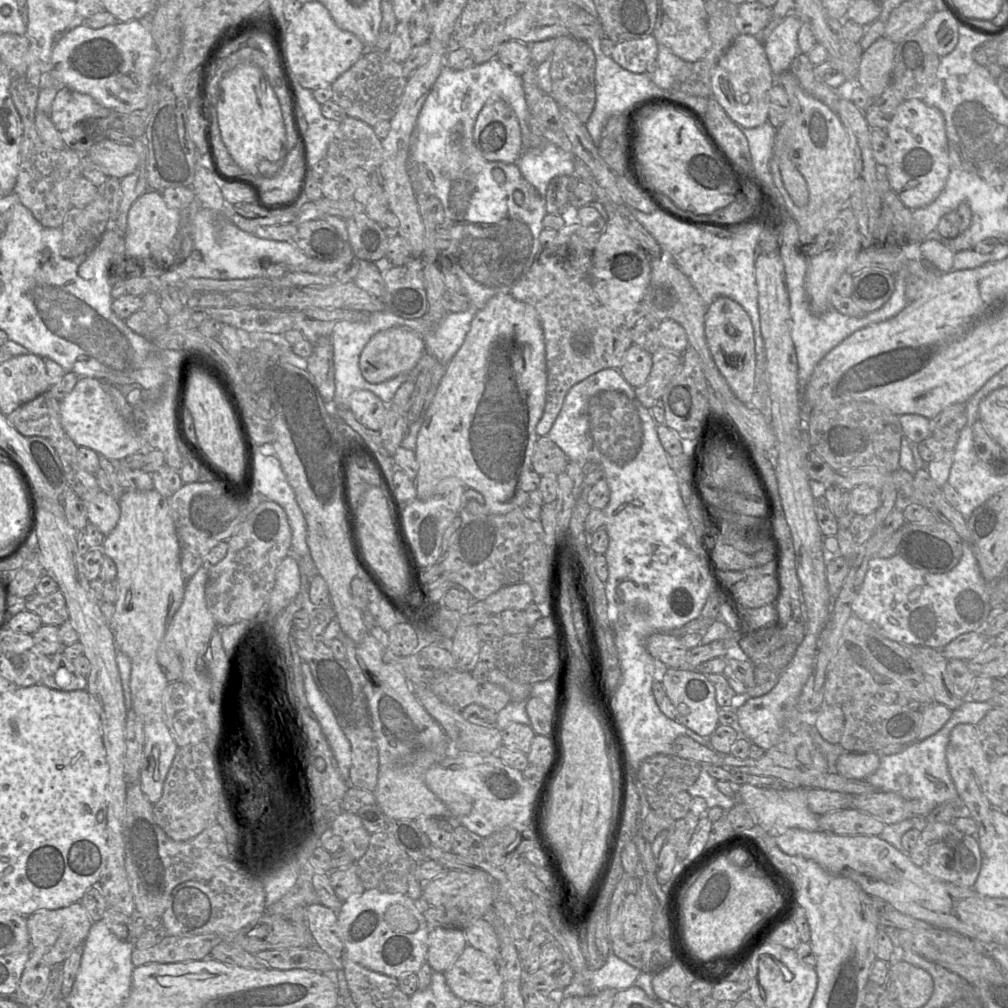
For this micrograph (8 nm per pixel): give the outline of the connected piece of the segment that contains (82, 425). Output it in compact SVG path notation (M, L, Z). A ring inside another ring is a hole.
M79 377L71 393L61 401L60 419L65 432L78 447L92 449L112 462L119 462L144 448L116 410L105 386L95 378Z

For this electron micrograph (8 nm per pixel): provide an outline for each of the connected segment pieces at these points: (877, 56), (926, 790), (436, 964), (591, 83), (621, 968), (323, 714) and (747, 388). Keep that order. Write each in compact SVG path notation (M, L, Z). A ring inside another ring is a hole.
M881 37L863 51L856 81L873 99L891 84L895 44Z
M967 698L959 708L952 711L947 723L934 735L925 740L915 741L906 745L897 754L879 755L879 767L866 780L876 791L892 792L904 800L918 799L925 801L931 806L931 809L946 802L960 804L946 761L946 749L950 734L958 724L977 726L992 708L989 702L975 702Z
M448 926L431 929L426 961L433 971L444 973L467 945L463 928Z
M558 37L551 55L551 95L559 105L574 113L585 124L590 118L596 101L595 56L585 40Z
M611 953L598 970L574 973L571 983L557 996L561 998L596 994L603 989L623 990L634 986L641 971Z
M302 661L301 669L308 704L332 749L342 778L349 785L350 768L352 765L351 744L338 725L332 709L319 692L309 665Z
M718 296L707 308L705 337L713 360L726 379L735 396L744 404L750 404L755 384L755 345L754 330L750 317L734 300Z

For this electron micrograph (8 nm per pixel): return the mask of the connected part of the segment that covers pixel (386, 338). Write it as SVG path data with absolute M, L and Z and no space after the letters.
M408 327L389 328L375 334L365 345L359 357L359 368L368 382L378 384L412 371L425 351L425 341L415 331Z

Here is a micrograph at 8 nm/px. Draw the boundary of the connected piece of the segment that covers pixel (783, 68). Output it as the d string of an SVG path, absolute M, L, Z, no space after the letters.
M791 12L766 38L764 48L775 76L788 72L793 59L802 53L797 39L802 24L799 17Z

